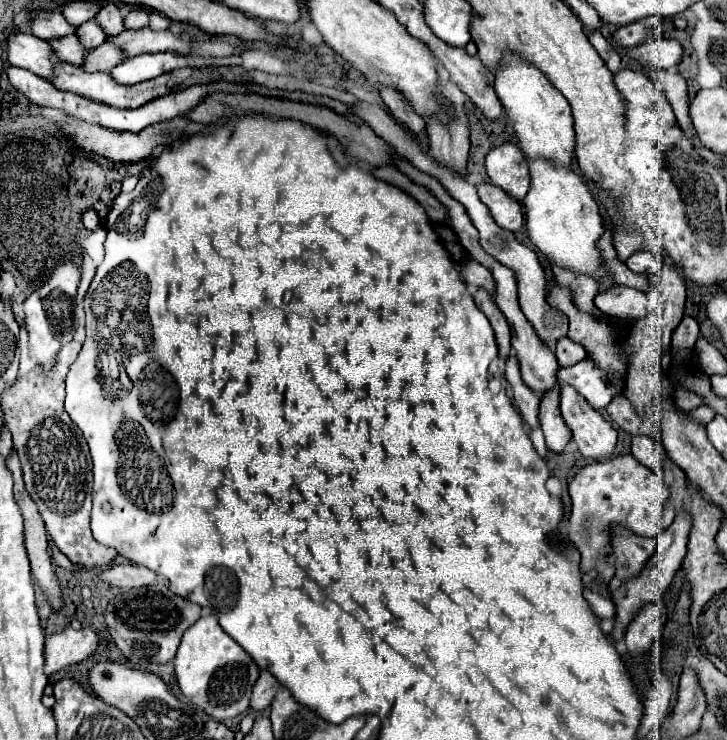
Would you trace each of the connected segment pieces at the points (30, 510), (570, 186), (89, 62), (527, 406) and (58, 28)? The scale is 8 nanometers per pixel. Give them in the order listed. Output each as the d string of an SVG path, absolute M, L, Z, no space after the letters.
M12 453L6 461L6 467L8 471L12 473L14 477L14 499L22 511L22 517L24 517L24 547L26 547L26 553L28 553L28 561L30 561L30 567L32 567L32 577L38 581L40 589L44 591L52 611L60 611L64 607L64 597L62 597L62 587L58 583L58 577L54 573L54 565L52 565L52 557L48 553L48 533L46 533L46 527L44 527L44 521L38 513L38 507L36 503L30 499L30 495L26 493L24 489L24 481L22 481L22 469L20 469L20 461L18 461L18 455Z
M528 159L530 167L530 191L524 197L524 215L526 215L526 231L530 241L540 249L550 265L558 265L570 269L574 273L590 275L600 283L598 293L610 291L616 281L612 273L604 267L602 253L598 249L598 241L604 233L602 219L598 213L598 205L592 199L590 189L584 179L576 175L572 169L552 167L552 163L544 159Z
M106 41L98 49L86 53L86 59L84 59L82 69L88 71L88 73L110 71L112 67L116 67L118 63L122 63L122 59L124 59L124 53L116 45L112 45L110 41Z
M514 355L508 357L506 361L506 381L510 383L512 391L514 391L514 401L522 413L522 419L526 421L526 425L534 427L538 423L538 405L540 405L540 397L522 381L520 377L520 369L518 369L518 359Z
M34 11L32 19L30 19L30 29L36 37L40 39L56 39L56 37L64 37L68 33L74 33L76 27L68 25L68 21L62 17L60 11Z

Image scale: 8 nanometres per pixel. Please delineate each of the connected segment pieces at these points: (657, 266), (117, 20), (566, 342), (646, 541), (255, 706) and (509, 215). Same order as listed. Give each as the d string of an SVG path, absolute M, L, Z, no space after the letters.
M638 251L626 259L626 265L634 273L644 273L644 275L654 275L662 269L662 263L648 251Z
M114 3L104 5L96 13L94 19L104 29L104 33L108 33L108 35L118 35L118 33L124 31L124 19L122 19L122 15L120 15L120 11L118 11L118 7Z
M560 337L556 341L556 359L558 359L560 367L574 365L574 363L582 361L584 357L588 357L588 353L580 343L576 343L576 341L568 339L568 337Z
M614 527L612 547L616 557L616 577L620 581L626 581L644 567L644 561L648 561L648 557L652 557L656 551L656 541L652 537L640 537L624 527Z
M262 671L256 685L254 685L254 691L252 691L252 699L250 699L250 711L264 711L266 707L270 707L272 699L274 699L274 693L278 691L278 681L272 677L272 673L268 671Z
M492 183L476 185L476 189L478 189L480 201L488 207L490 215L502 229L508 229L508 231L522 229L524 215L522 215L522 207L516 199L512 199L510 195L506 195L500 187L496 187Z

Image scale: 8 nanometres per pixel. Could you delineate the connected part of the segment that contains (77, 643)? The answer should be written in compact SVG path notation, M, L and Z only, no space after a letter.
M66 627L60 633L52 633L44 639L44 673L52 677L60 669L84 661L100 647L98 635L90 627L80 631Z

